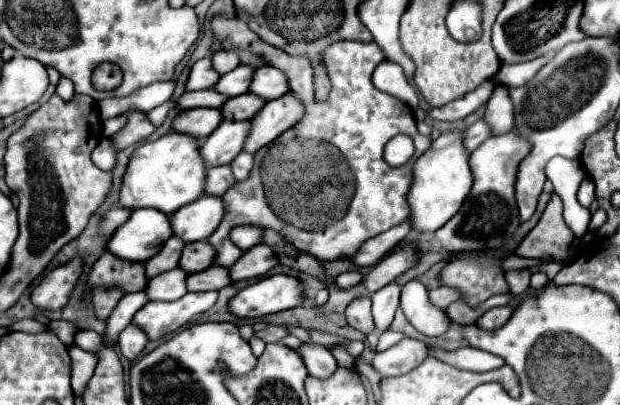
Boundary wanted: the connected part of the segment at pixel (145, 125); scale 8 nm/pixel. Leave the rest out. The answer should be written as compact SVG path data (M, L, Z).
M133 112L133 114L129 116L127 126L113 136L113 142L115 142L115 146L117 146L119 150L123 150L123 148L127 148L127 146L133 146L133 144L145 140L145 138L151 136L153 132L155 132L155 126L153 126L151 120L147 118L147 114L145 114L145 112Z

